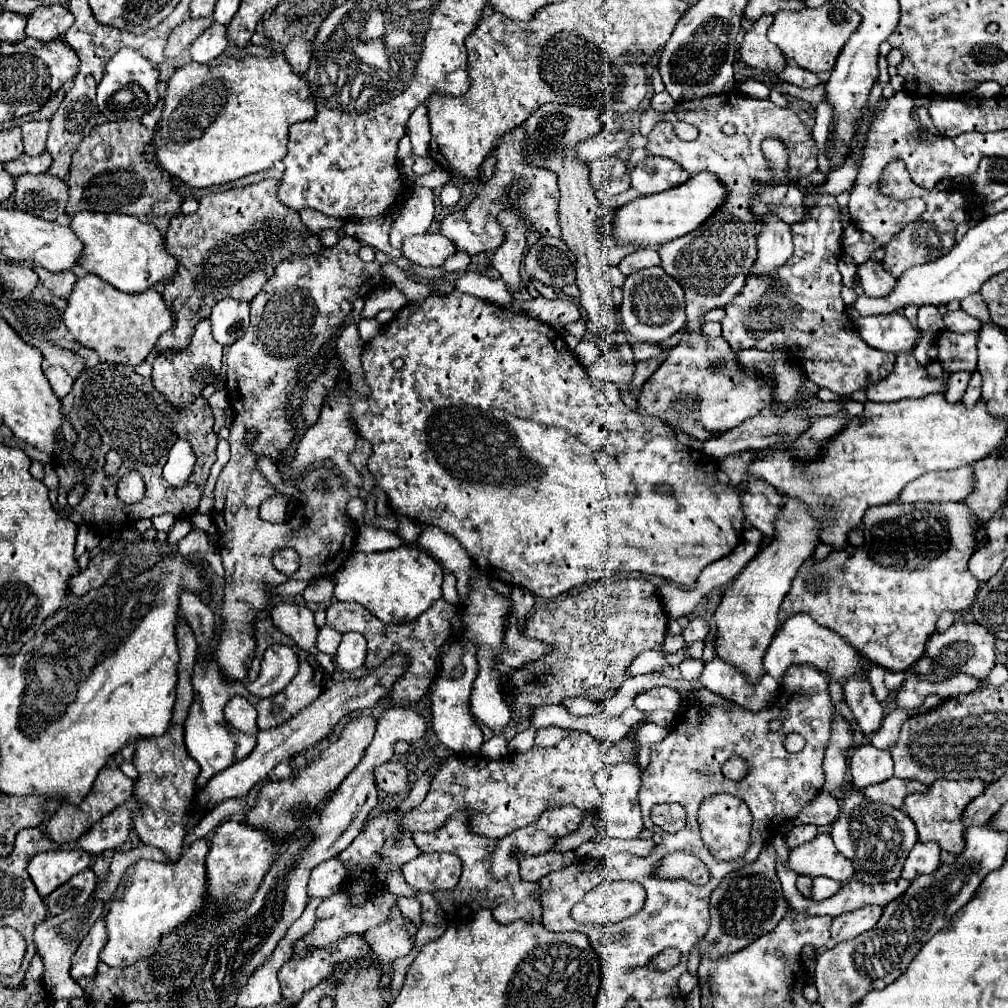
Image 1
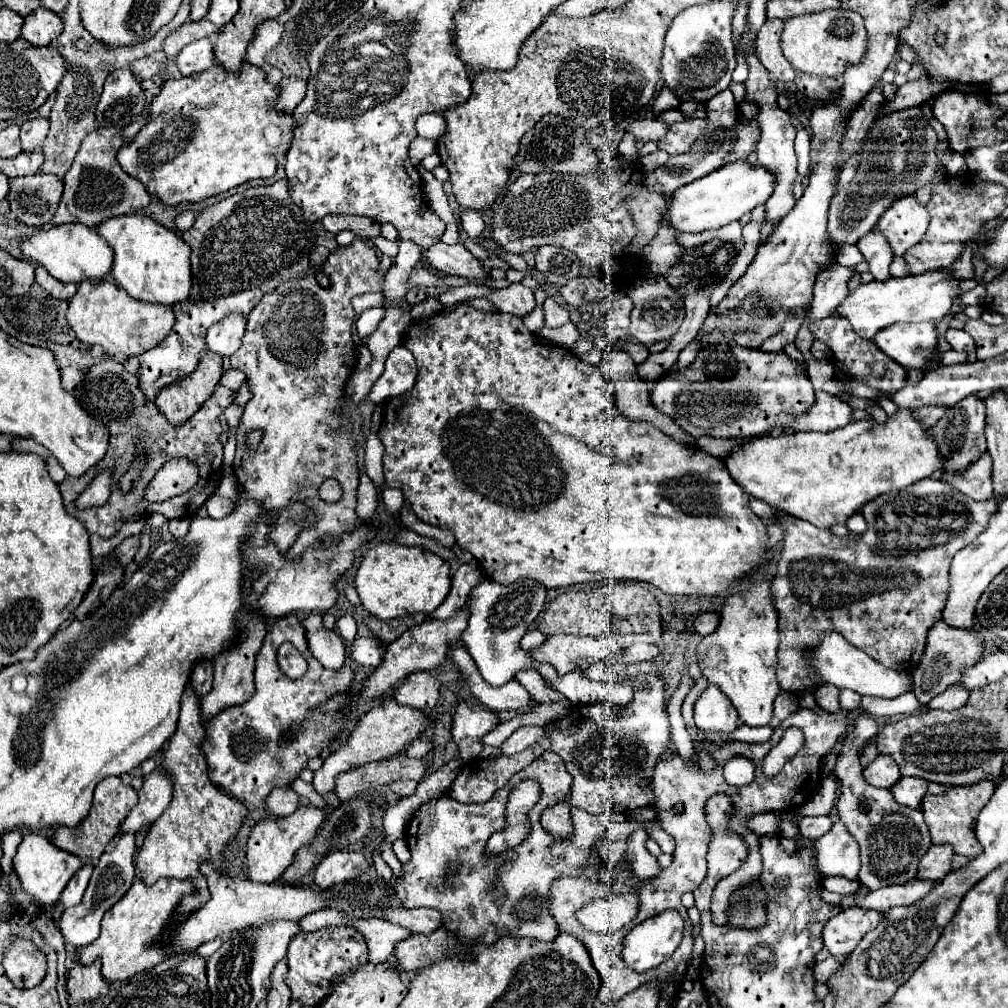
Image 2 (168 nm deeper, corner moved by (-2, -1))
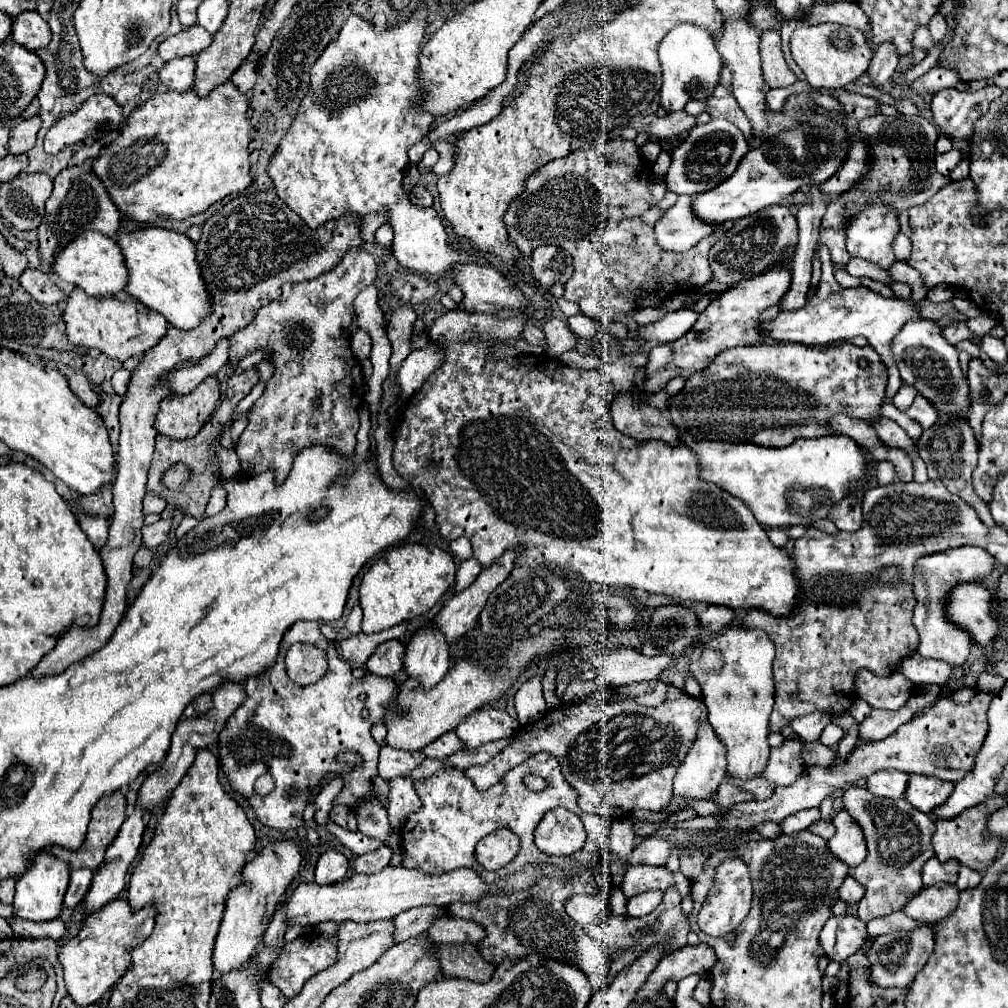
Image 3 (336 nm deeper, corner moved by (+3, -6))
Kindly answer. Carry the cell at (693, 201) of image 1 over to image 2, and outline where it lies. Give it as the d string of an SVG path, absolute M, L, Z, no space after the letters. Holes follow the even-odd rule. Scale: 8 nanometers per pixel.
M736 161L724 165L716 173L702 177L700 181L692 181L692 185L684 185L684 189L676 189L676 193L668 199L664 221L678 233L702 233L710 229L720 229L744 213L752 211L756 205L764 205L766 199L774 191L774 177L760 165L750 165L748 161Z

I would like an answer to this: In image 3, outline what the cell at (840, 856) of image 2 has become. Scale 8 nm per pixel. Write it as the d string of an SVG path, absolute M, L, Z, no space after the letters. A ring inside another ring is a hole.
M847 810L835 814L833 824L837 828L837 834L827 842L829 850L847 866L851 868L859 866L867 856L867 846L861 826L847 814Z

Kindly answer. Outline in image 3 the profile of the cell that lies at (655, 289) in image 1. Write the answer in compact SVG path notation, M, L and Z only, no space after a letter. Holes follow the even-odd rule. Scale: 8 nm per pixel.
M679 310L679 312L671 312L667 316L663 316L659 322L647 326L647 328L639 328L639 338L645 342L673 342L677 338L681 338L683 334L687 334L687 330L691 330L691 326L697 322L699 312L695 310Z

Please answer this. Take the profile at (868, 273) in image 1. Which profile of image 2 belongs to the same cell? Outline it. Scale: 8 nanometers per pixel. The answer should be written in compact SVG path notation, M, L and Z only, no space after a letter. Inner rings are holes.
M872 231L868 235L864 235L858 243L858 249L862 251L864 259L870 265L870 273L874 275L876 281L888 281L890 273L888 273L888 265L892 263L892 249L888 245L888 241L884 239L882 233Z

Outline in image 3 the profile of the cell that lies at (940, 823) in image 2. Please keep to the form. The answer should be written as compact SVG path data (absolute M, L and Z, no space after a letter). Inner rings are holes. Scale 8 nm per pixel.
M993 796L987 798L983 804L973 806L971 810L965 810L959 818L953 820L937 820L937 832L933 834L933 848L935 848L935 856L941 862L947 860L959 860L961 864L977 870L977 872L985 872L985 868L995 860L1001 842L999 838L995 838L993 834L987 834L987 814L991 814L991 810L997 810L999 806L1003 806L1003 802L1007 802L1007 798L1001 796Z

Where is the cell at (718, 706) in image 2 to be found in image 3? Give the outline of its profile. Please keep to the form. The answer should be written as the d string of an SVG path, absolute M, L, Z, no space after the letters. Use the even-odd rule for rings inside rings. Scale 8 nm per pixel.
M703 722L699 726L699 738L697 738L697 742L689 750L689 754L683 760L683 764L677 768L677 774L675 774L675 780L673 780L671 808L663 808L661 812L657 812L659 822L663 822L663 820L671 818L673 814L679 814L681 810L685 810L687 808L685 800L709 800L715 794L715 790L719 788L719 784L723 782L723 778L725 778L725 766L727 766L725 746L715 736L715 732L709 726L709 722Z

